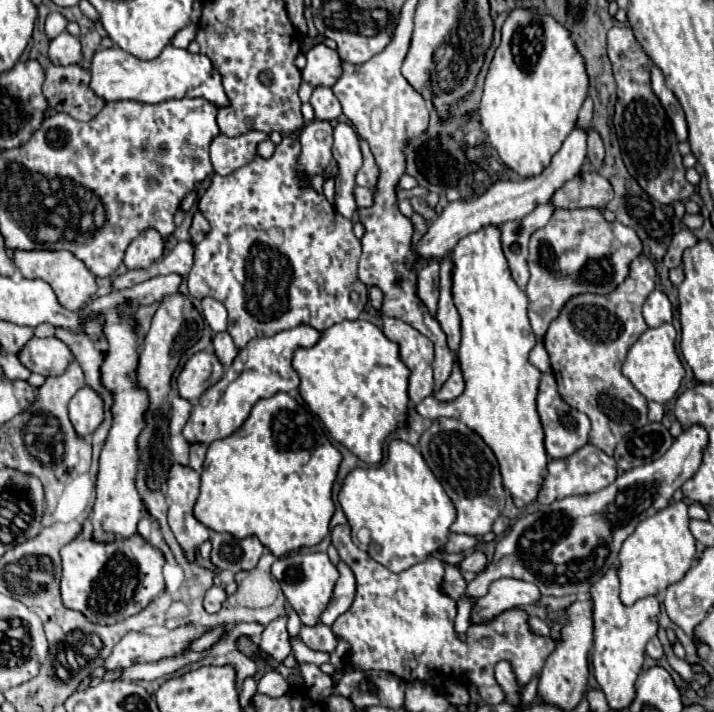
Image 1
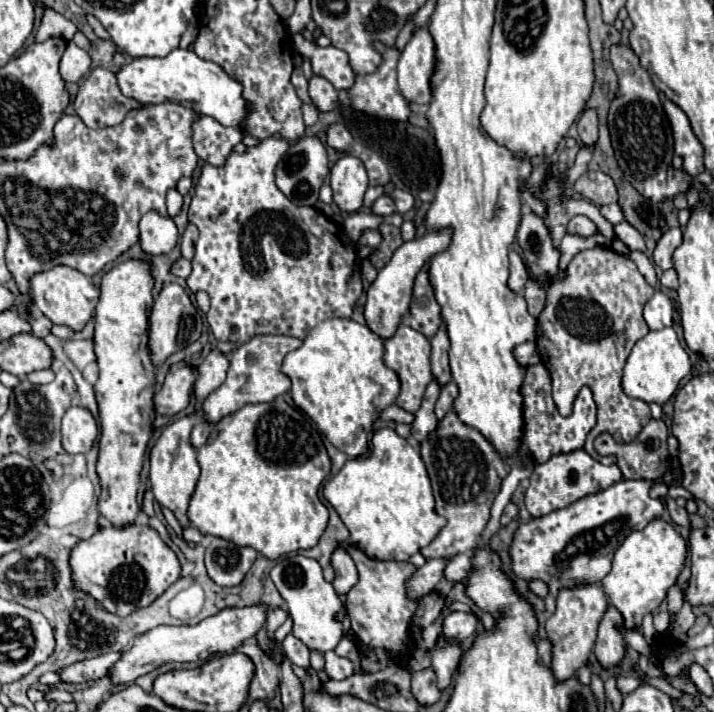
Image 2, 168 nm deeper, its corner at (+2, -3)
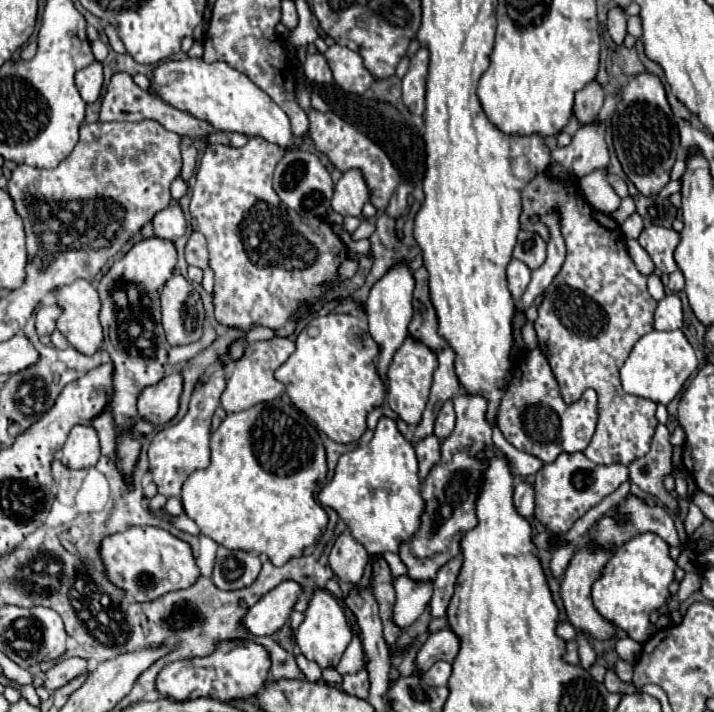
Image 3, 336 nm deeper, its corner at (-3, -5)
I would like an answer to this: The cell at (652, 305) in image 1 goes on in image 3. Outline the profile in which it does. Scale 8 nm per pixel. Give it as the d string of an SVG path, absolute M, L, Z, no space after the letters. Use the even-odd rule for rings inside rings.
M669 293L657 303L655 329L657 331L673 331L673 329L681 329L681 325L683 325L681 299L675 293Z

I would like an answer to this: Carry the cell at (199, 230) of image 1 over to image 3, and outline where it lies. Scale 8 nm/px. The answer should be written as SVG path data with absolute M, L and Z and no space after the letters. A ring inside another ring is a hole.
M197 231L191 233L187 247L185 247L185 259L189 265L201 267L201 269L207 267L207 243L201 233L197 233Z

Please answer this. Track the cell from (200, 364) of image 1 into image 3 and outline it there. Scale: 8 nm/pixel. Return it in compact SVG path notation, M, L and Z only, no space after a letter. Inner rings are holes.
M181 373L163 377L157 385L147 387L139 397L139 413L153 425L169 423L179 413L179 397L183 393Z

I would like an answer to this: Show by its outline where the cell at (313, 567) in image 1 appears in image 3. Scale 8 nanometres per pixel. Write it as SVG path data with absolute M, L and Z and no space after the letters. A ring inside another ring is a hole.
M319 587L313 589L307 611L305 611L305 621L299 625L297 637L295 637L301 653L307 659L317 661L321 669L323 667L335 667L339 663L343 651L351 643L351 637L353 637L353 633L351 633L351 629L349 629L349 625L345 621L341 605L325 589L319 589Z

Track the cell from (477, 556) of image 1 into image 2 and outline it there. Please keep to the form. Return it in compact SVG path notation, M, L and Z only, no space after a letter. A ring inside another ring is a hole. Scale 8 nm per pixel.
M456 555L452 557L448 563L446 563L446 569L444 569L444 577L452 583L456 581L462 581L468 573L470 573L470 567L472 567L472 561L470 561L470 555Z

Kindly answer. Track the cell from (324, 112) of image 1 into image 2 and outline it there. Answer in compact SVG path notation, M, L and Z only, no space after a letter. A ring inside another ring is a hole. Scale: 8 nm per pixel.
M312 75L310 79L310 97L314 101L314 105L320 109L320 111L332 111L336 107L336 101L338 101L338 91L332 87L330 81L326 81L324 77L320 75Z

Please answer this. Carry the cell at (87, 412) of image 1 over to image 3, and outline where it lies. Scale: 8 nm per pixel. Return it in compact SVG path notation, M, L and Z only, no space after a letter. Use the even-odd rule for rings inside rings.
M75 425L61 449L61 461L71 469L93 467L99 459L97 431L87 425Z

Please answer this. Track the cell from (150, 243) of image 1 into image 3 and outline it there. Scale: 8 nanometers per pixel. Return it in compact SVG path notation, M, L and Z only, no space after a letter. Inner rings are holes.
M177 203L169 205L167 209L159 211L155 217L153 217L153 233L155 237L161 237L161 239L167 239L167 241L175 241L179 239L183 233L185 233L185 217L183 217L183 211Z

